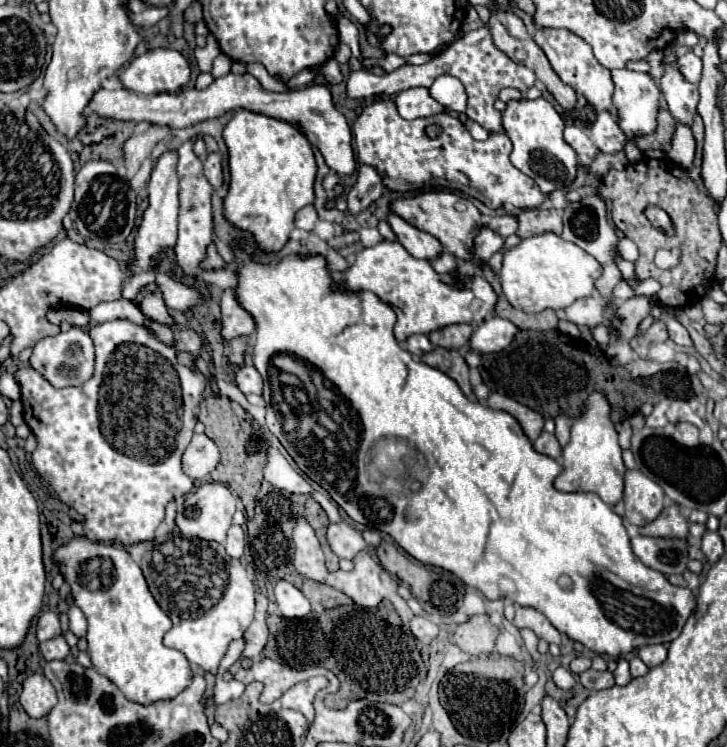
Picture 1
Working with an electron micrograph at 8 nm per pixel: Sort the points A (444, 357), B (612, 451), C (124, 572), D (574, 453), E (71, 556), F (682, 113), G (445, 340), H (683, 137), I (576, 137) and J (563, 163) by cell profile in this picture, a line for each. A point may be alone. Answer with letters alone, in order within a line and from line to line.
A
B D
C E
F
G
H
I
J

